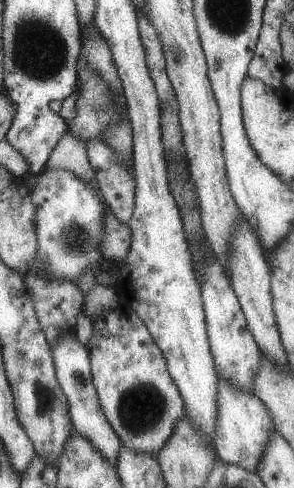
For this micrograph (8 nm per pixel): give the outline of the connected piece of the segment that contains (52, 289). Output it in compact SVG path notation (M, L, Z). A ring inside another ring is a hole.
M40 273L24 276L27 297L32 299L34 312L50 346L61 331L74 330L76 316L81 311L82 292L73 283L48 280Z

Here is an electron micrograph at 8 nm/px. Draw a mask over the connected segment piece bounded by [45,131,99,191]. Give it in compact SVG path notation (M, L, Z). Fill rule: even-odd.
M68 131L61 136L57 145L53 148L45 168L70 171L79 179L89 183L96 191L99 191L94 180L93 170L88 162L85 142L77 139Z

